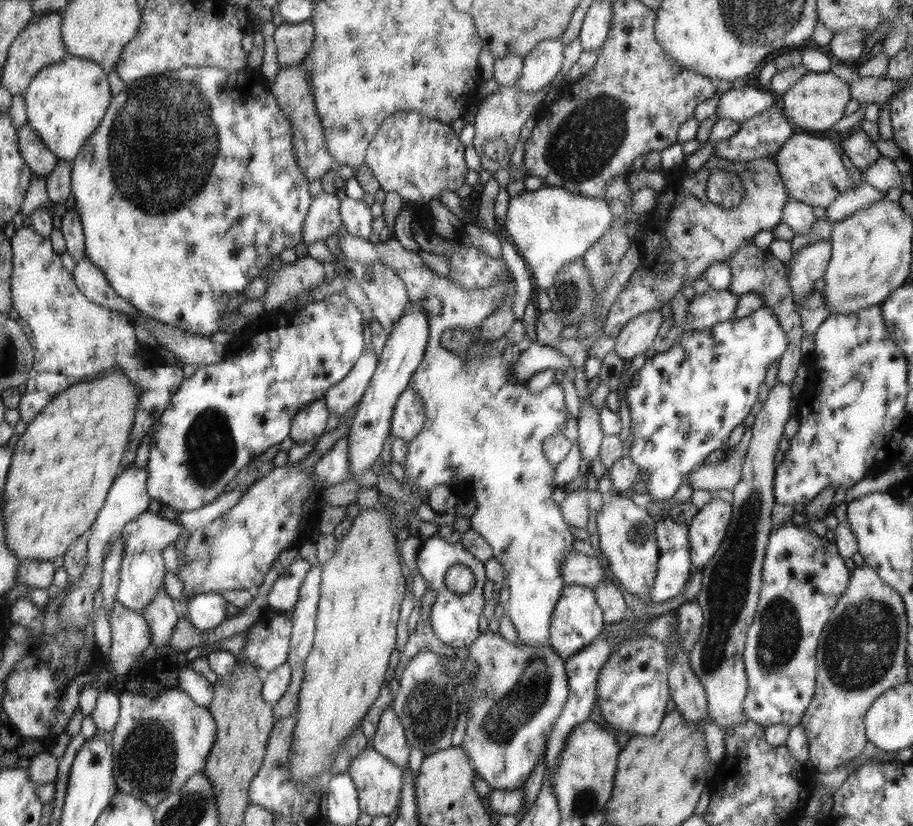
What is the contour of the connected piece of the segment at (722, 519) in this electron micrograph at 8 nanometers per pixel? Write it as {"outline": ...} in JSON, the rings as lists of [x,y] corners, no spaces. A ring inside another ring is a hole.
{"outline":[[[718,497],[698,510],[688,526],[691,560],[695,569],[703,568],[720,553],[733,515],[733,506]]]}

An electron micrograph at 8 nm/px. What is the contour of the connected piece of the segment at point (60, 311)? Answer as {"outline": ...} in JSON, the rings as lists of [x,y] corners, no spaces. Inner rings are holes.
{"outline":[[[23,226],[16,230],[12,242],[15,255],[15,309],[36,343],[35,359],[25,380],[26,393],[19,406],[21,420],[26,424],[32,422],[56,395],[75,384],[92,382],[103,372],[111,370],[114,364],[120,365],[121,371],[139,388],[130,444],[123,458],[124,469],[133,467],[136,448],[142,436],[163,416],[168,402],[171,402],[184,382],[180,364],[170,366],[170,370],[166,366],[166,374],[152,374],[146,370],[146,364],[140,356],[140,344],[134,336],[128,315],[88,300],[83,291],[76,288],[70,269],[66,270],[66,266],[62,266],[62,258],[52,250],[48,237],[42,238],[31,226]]]}

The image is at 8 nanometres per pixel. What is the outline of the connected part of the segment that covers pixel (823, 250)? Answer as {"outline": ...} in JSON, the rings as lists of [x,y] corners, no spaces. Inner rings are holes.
{"outline":[[[818,241],[803,247],[792,256],[789,279],[795,289],[797,306],[814,290],[814,282],[823,278],[831,260],[831,242]]]}

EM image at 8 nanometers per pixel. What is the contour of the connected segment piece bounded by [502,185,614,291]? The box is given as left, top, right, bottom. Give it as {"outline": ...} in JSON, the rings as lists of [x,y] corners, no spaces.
{"outline":[[[544,185],[534,191],[524,190],[519,195],[510,198],[502,230],[527,262],[533,274],[535,288],[540,291],[547,290],[553,285],[559,271],[567,263],[582,259],[587,255],[588,249],[609,230],[613,220],[614,215],[610,212],[605,199],[593,199],[570,192],[567,188]]]}

